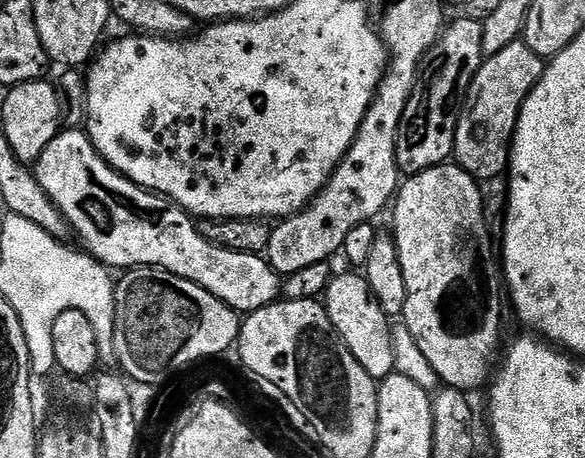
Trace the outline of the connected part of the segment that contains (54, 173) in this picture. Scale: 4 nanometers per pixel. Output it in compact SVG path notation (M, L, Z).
M71 131L75 132L58 132L57 137L47 146L47 150L43 150L35 165L35 175L47 198L51 198L51 202L65 217L71 232L81 239L80 247L89 255L113 270L128 270L134 266L162 268L164 272L187 278L187 282L195 282L195 286L207 290L238 314L248 314L265 308L282 295L282 277L270 266L264 255L252 256L246 252L237 252L234 248L224 248L207 242L207 238L199 234L194 217L167 197L141 188L123 174L119 174L95 150L93 141L84 131Z

